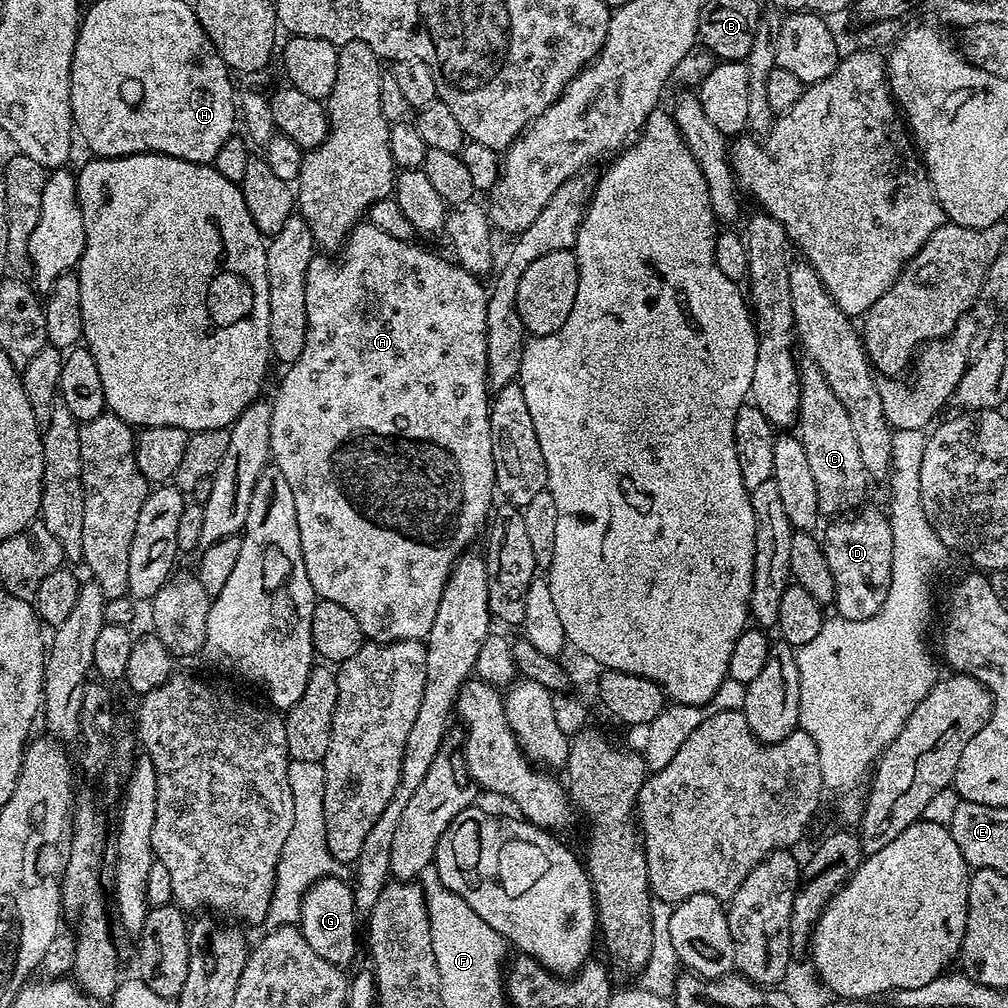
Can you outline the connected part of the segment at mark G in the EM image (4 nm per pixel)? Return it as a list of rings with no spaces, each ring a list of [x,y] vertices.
[[[339,875],[325,876],[310,885],[301,902],[298,927],[310,942],[314,954],[326,958],[326,962],[348,966],[356,956],[356,919],[358,913],[349,881],[339,880]]]

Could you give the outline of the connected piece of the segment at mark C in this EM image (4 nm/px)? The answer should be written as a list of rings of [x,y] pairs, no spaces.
[[[815,366],[801,371],[800,386],[798,435],[802,446],[806,446],[806,459],[814,473],[820,511],[828,518],[855,513],[865,503],[870,477],[862,466],[862,454],[858,454],[858,438],[854,438],[854,429],[850,427],[850,414],[846,414],[842,402],[838,402],[834,390],[830,390],[826,378],[822,378]]]

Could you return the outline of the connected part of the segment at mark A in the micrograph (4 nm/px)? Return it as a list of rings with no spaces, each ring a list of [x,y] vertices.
[[[361,222],[352,229],[348,235],[342,251],[339,253],[340,260],[332,260],[331,255],[317,254],[310,262],[310,270],[306,270],[306,346],[302,346],[302,354],[290,365],[287,365],[284,377],[280,380],[280,385],[276,388],[276,396],[271,397],[272,413],[270,414],[270,450],[271,459],[275,467],[286,474],[286,482],[290,482],[290,490],[294,490],[294,510],[298,518],[298,538],[302,538],[302,558],[306,562],[306,578],[310,578],[310,586],[314,586],[317,597],[321,600],[336,602],[339,606],[344,606],[350,610],[351,614],[358,620],[358,624],[364,631],[365,637],[369,641],[378,644],[389,644],[395,640],[419,640],[423,641],[430,634],[430,626],[434,626],[434,614],[438,614],[438,602],[442,602],[442,590],[446,586],[448,576],[452,573],[452,568],[466,550],[472,544],[472,539],[476,535],[485,531],[490,520],[490,513],[493,511],[492,492],[497,491],[496,471],[494,470],[494,454],[492,453],[492,443],[490,442],[490,418],[488,410],[490,407],[490,389],[488,386],[488,363],[486,362],[486,306],[488,305],[489,289],[484,288],[481,277],[468,272],[455,259],[439,256],[436,252],[427,252],[424,248],[419,248],[418,243],[411,240],[399,241],[386,231],[378,229],[369,222]]]

